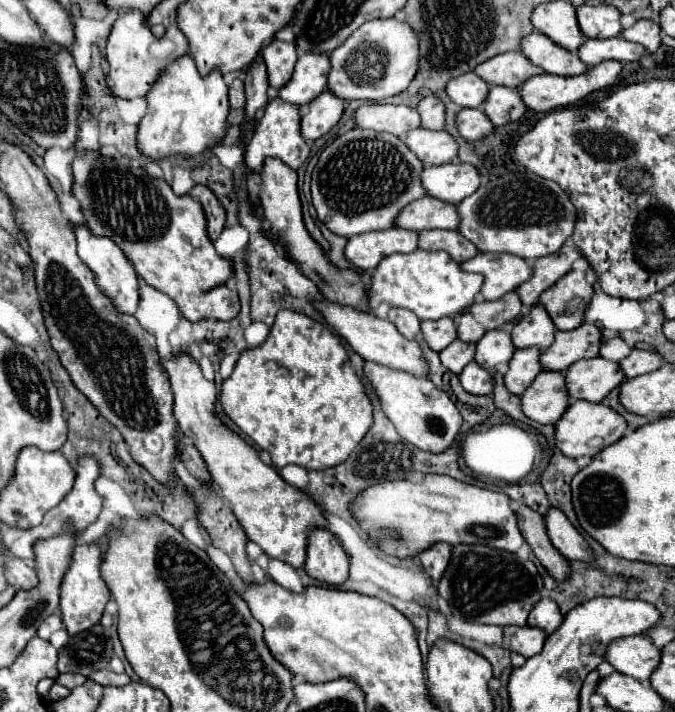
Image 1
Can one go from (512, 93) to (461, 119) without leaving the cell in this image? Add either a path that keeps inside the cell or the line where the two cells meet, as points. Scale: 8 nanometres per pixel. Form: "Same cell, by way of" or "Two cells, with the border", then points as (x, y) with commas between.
Two cells, with the border (481, 107), (481, 111), (485, 114), (485, 117), (488, 117), (489, 121), (492, 122), (492, 124), (495, 127)

